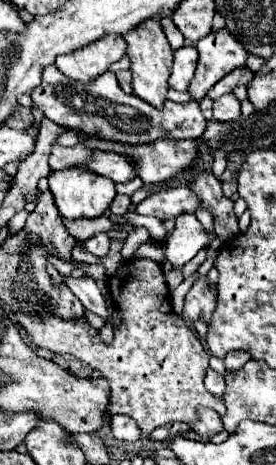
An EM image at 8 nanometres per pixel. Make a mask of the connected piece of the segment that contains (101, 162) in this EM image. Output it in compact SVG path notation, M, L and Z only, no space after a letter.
M100 150L94 152L94 160L90 160L90 164L82 164L82 170L90 170L98 176L110 178L112 182L128 182L136 176L134 164L126 156Z

